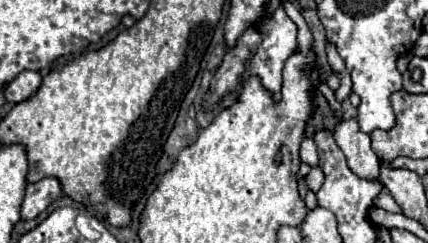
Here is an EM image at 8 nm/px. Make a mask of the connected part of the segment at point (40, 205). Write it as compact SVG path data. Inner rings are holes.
M46 177L36 183L26 185L26 195L22 201L22 219L34 219L38 213L42 213L52 201L60 199L64 193L60 189L60 181L56 177Z

